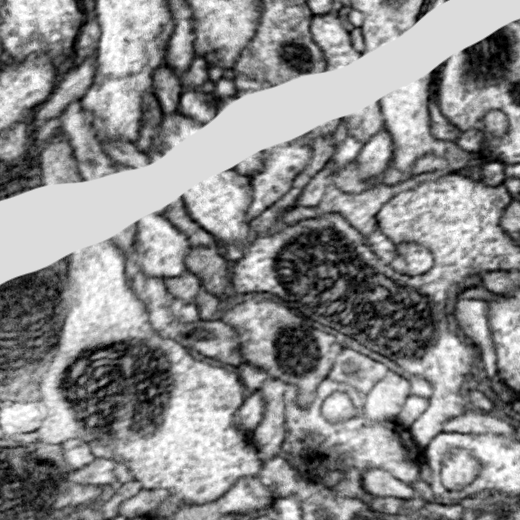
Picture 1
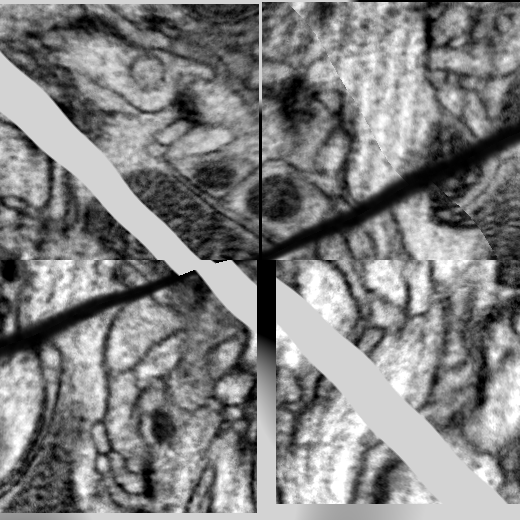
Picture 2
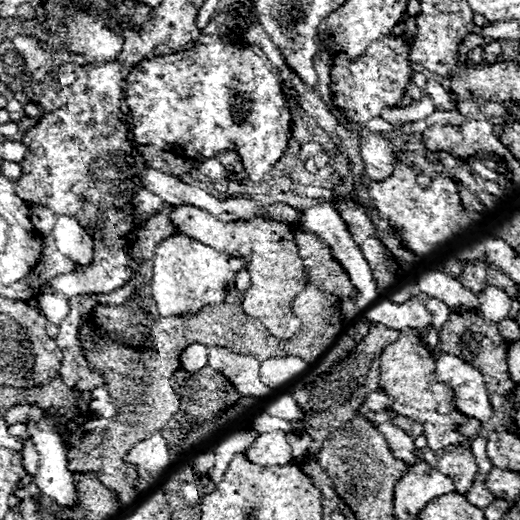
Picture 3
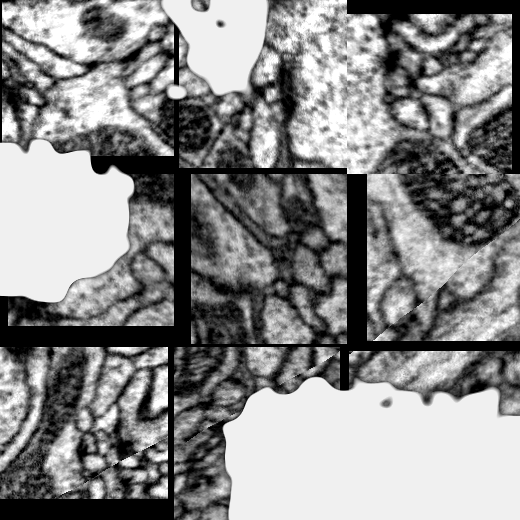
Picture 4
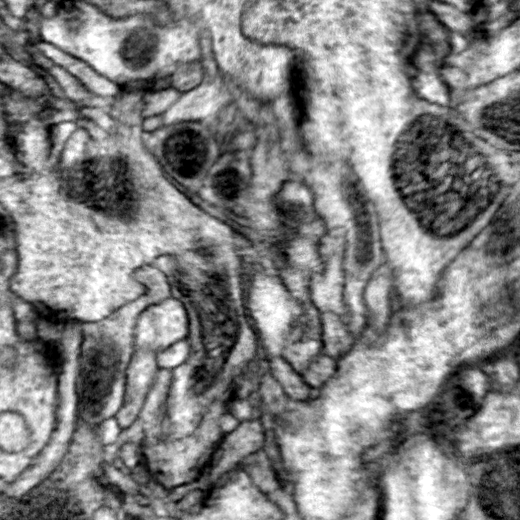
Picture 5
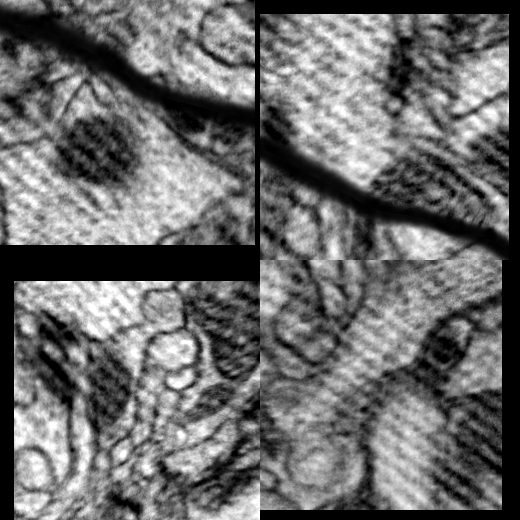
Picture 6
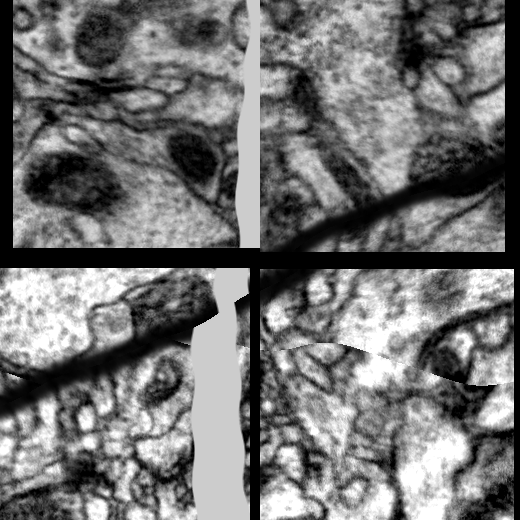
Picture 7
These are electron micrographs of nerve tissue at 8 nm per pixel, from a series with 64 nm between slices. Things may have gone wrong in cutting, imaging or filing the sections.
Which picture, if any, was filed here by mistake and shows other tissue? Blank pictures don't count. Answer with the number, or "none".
3

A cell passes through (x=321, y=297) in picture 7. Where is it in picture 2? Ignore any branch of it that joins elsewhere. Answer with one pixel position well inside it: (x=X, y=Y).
(x=384, y=316)

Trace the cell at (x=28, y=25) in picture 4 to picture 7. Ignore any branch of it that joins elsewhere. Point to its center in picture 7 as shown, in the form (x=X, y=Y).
(x=169, y=15)

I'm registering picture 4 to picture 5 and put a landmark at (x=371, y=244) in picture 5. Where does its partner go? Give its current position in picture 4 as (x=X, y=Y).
(x=383, y=248)

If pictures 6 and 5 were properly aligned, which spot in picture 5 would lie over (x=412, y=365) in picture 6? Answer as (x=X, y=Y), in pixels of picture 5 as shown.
(x=426, y=408)

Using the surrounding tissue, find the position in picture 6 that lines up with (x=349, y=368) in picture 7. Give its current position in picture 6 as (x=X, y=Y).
(x=334, y=362)

